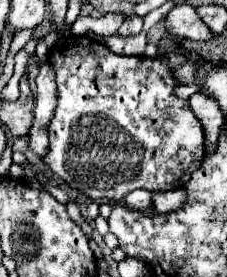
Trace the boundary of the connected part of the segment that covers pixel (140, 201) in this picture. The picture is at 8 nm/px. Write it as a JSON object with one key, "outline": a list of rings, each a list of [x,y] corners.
{"outline":[[[134,191],[130,193],[130,197],[124,199],[124,203],[128,207],[134,207],[134,209],[140,209],[140,211],[152,211],[152,195],[150,191]]]}

